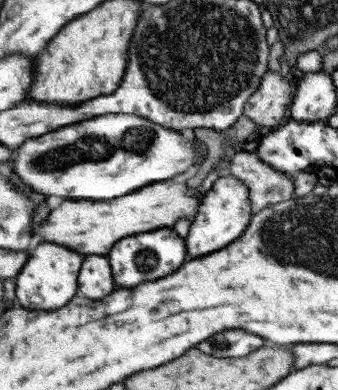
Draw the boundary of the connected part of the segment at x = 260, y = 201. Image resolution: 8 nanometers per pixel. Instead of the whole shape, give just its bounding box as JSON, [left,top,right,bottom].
[225,151,295,212]

